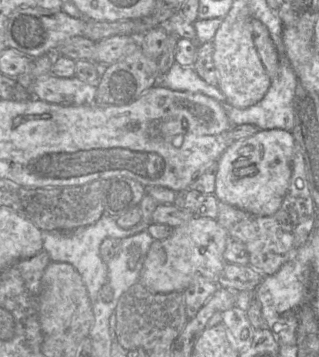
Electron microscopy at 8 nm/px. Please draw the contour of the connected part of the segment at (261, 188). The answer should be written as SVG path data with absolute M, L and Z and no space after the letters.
M282 129L259 130L244 140L232 142L218 159L216 198L256 216L272 216L282 205L290 185L295 139Z

